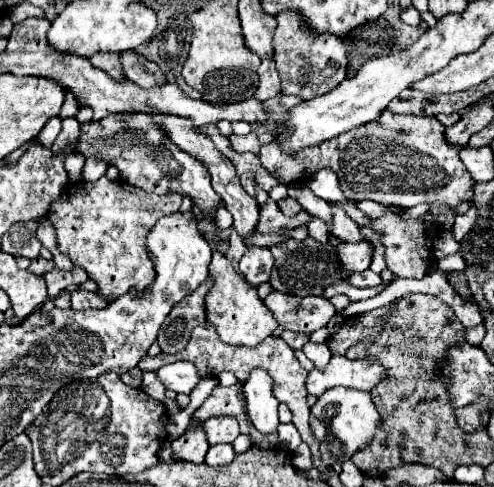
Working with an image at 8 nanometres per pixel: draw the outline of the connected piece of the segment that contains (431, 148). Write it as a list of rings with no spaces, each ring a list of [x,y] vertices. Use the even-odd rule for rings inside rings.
[[[384,111],[370,125],[370,139],[332,139],[332,145],[328,147],[336,149],[320,151],[320,145],[314,145],[296,153],[294,161],[280,161],[280,143],[272,141],[262,145],[260,161],[284,183],[308,181],[316,171],[328,167],[338,175],[344,195],[354,201],[372,199],[378,203],[400,205],[404,209],[420,203],[438,203],[452,209],[462,203],[472,205],[474,179],[468,175],[460,159],[464,145],[450,143],[446,139],[446,127],[436,117],[394,115]],[[396,129],[404,131],[406,137],[394,137],[392,131]]]

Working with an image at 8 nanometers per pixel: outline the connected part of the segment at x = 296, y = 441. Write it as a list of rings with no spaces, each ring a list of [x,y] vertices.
[[[288,423],[288,425],[280,425],[280,433],[278,433],[278,447],[294,453],[296,447],[302,443],[302,437],[300,437],[300,431],[296,429],[294,423]]]

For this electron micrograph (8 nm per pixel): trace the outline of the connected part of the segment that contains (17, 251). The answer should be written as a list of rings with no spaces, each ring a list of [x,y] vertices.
[[[26,221],[26,223],[12,225],[2,239],[2,251],[10,255],[24,255],[28,259],[38,257],[42,243],[38,241],[36,231],[38,231],[38,221]]]

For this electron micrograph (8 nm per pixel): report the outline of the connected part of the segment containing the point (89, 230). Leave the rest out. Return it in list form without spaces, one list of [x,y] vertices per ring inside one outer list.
[[[100,177],[94,183],[66,185],[60,199],[52,203],[48,221],[56,231],[58,251],[84,267],[88,277],[98,283],[98,293],[110,299],[124,295],[128,289],[142,291],[152,283],[154,271],[148,259],[146,237],[160,217],[172,215],[182,203],[182,195],[170,191],[164,195],[142,191],[130,183],[116,183]]]

